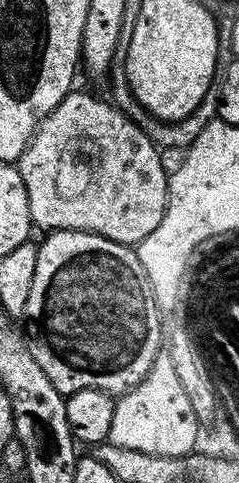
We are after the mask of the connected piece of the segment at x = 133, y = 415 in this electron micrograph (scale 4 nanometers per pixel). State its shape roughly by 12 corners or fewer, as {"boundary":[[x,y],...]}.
{"boundary":[[160,362],[111,422],[110,442],[178,461],[201,426]]}

